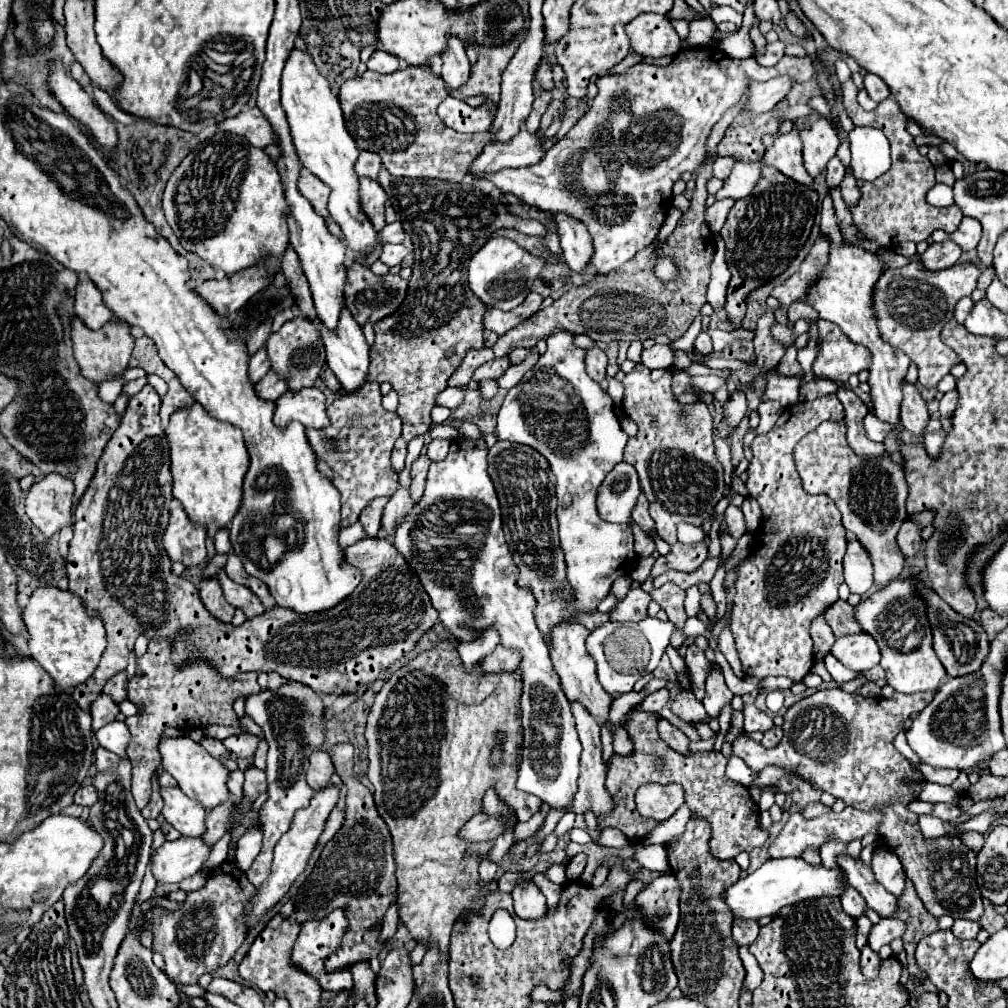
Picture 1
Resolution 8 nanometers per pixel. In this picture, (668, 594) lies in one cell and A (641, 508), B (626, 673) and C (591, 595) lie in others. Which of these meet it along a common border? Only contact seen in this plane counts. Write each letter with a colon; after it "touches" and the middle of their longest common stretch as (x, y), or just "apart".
A: apart
B: touches (673, 628)
C: apart

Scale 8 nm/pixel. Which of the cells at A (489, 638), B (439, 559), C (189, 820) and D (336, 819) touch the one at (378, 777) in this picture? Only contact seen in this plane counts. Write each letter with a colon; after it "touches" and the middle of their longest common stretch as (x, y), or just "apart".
A: touches (461, 659)
B: touches (525, 791)
C: apart
D: apart

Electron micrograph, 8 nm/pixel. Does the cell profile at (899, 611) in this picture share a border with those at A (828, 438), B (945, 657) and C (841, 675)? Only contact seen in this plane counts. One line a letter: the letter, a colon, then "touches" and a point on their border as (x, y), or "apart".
A: touches (886, 583)
B: touches (931, 630)
C: apart

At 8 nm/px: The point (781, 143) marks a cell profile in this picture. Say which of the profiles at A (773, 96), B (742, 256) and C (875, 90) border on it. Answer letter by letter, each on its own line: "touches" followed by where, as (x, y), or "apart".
A: apart
B: touches (785, 175)
C: apart

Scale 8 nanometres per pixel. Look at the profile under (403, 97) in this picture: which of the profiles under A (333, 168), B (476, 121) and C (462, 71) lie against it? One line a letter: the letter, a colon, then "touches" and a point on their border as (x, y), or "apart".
A: touches (345, 124)
B: touches (450, 127)
C: touches (444, 81)

